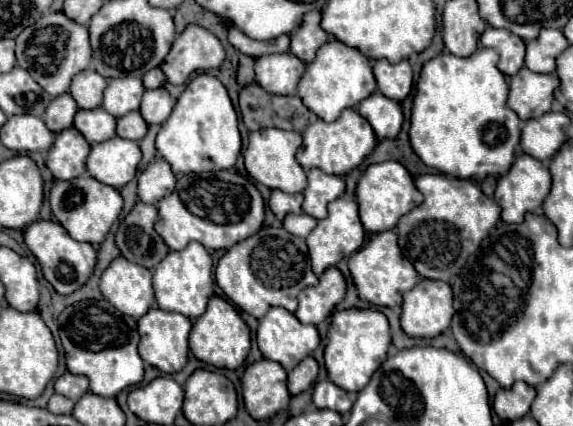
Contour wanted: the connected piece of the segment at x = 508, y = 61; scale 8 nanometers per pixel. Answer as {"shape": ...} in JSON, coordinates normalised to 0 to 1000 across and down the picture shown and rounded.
{"shape":[[[850,63],[846,77],[839,82],[839,106],[843,110],[857,110],[871,124],[871,148],[867,162],[878,176],[895,176],[913,157],[913,138],[916,138],[916,96],[895,77],[888,77],[888,68],[864,68],[864,63]]]}

